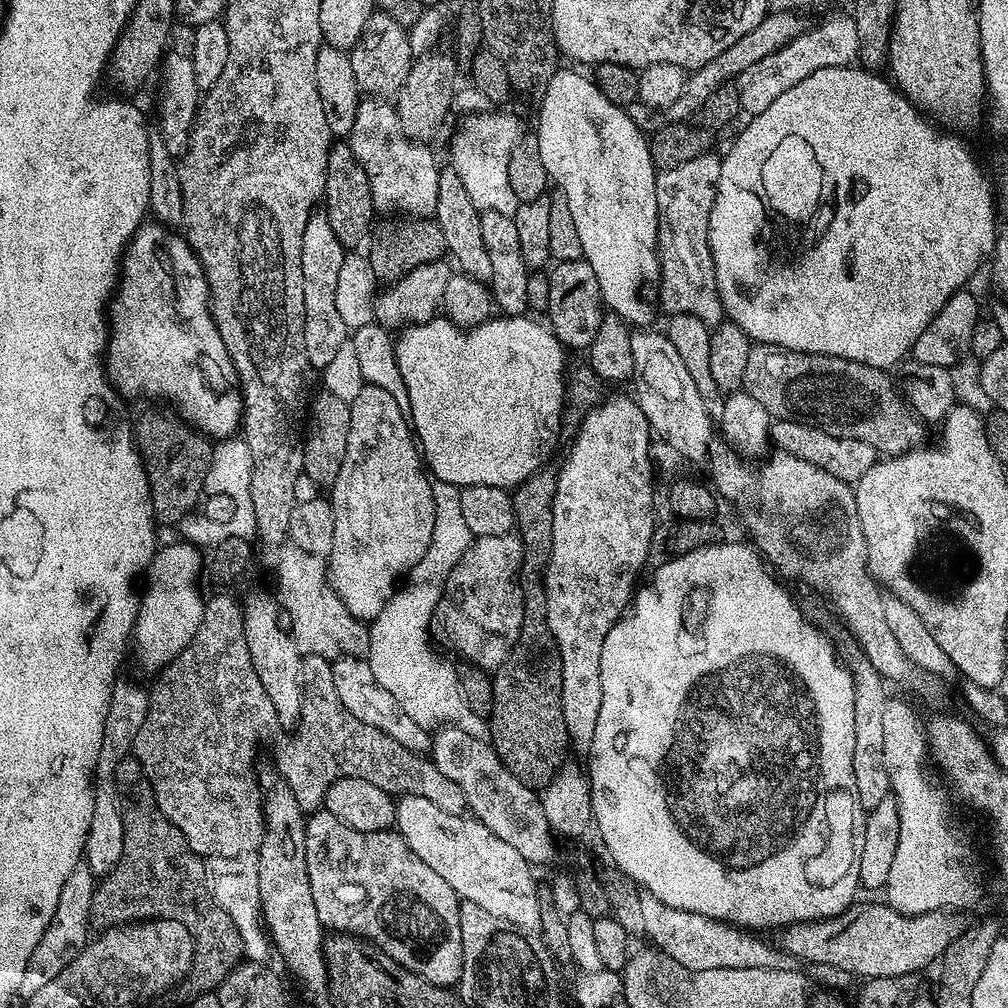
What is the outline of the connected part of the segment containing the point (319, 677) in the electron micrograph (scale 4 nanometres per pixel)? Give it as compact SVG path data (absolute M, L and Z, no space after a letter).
M309 656L306 660L306 676L312 679L312 693L307 693L302 704L302 721L305 728L300 736L280 740L276 744L278 771L290 786L298 806L311 814L323 805L324 795L334 782L344 776L362 778L374 782L382 790L397 797L406 795L430 798L434 806L449 810L465 807L464 794L457 783L446 778L427 755L412 752L402 742L394 742L382 730L354 718L342 706L338 690L334 690L331 663L322 656Z

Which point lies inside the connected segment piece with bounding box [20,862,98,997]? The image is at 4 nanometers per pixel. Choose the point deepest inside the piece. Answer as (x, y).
(66, 936)

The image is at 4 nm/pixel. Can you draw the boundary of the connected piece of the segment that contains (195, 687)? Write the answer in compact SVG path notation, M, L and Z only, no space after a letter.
M220 590L217 592L220 592L217 596L211 597L209 595L207 597L204 606L204 621L200 629L194 634L194 638L155 677L155 680L157 679L156 685L150 688L146 718L142 721L142 727L138 730L138 738L134 738L131 751L131 755L140 763L146 778L152 784L152 789L162 814L166 814L166 818L174 827L182 830L190 850L194 850L197 856L201 858L209 856L246 856L255 853L259 849L261 842L264 841L266 821L262 807L262 789L253 777L252 780L248 777L248 764L255 762L256 743L259 742L260 736L267 734L268 727L271 726L272 720L274 721L276 716L276 710L252 665L250 650L248 649L246 634L244 633L244 610L241 601L239 599L235 600L228 593L231 591Z

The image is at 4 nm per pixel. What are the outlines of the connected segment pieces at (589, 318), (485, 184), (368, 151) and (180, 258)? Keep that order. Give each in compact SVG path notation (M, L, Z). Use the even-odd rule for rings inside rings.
M583 258L562 260L555 267L551 269L548 276L550 302L546 313L547 323L565 349L580 348L580 350L587 350L598 334L602 315L598 274L594 274L594 266L590 266L587 260ZM555 267L556 269L554 269Z
M472 116L453 138L451 167L462 178L462 186L466 186L466 194L477 208L515 217L518 201L514 190L510 190L508 167L510 150L514 150L521 135L520 124L512 116Z
M380 98L361 99L354 130L346 143L354 150L362 170L366 170L366 178L370 178L372 206L377 213L405 212L408 218L428 218L435 213L441 165L436 165L435 154L424 148L428 146L405 132L391 103Z
M145 222L136 230L135 236L128 241L128 247L122 257L122 271L118 276L118 287L110 300L110 331L106 345L106 375L114 385L121 397L128 396L153 396L156 400L165 400L177 408L179 419L187 422L197 432L203 432L212 438L228 438L232 432L241 427L244 418L244 393L241 392L236 375L236 367L232 364L232 358L228 353L220 332L216 329L216 321L212 318L210 307L210 287L206 279L206 271L200 262L200 257L192 250L187 239L183 235L175 236L171 227L163 223Z

